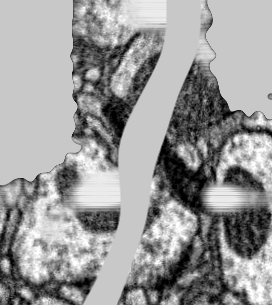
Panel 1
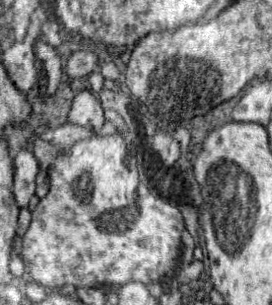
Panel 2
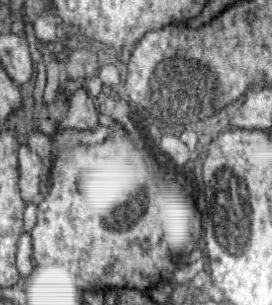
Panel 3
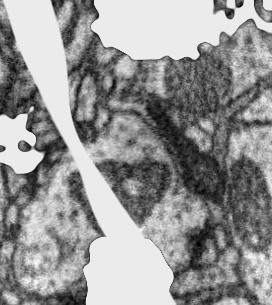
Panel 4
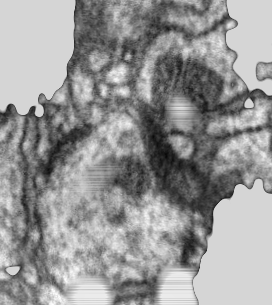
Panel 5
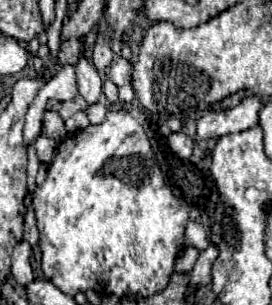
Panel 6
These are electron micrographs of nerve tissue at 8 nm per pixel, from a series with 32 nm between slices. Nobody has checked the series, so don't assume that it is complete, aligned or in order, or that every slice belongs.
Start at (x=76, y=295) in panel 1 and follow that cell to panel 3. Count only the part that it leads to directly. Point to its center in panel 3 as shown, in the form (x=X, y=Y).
(x=94, y=299)

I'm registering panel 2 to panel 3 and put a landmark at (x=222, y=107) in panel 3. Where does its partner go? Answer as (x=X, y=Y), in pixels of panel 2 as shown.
(x=219, y=102)

